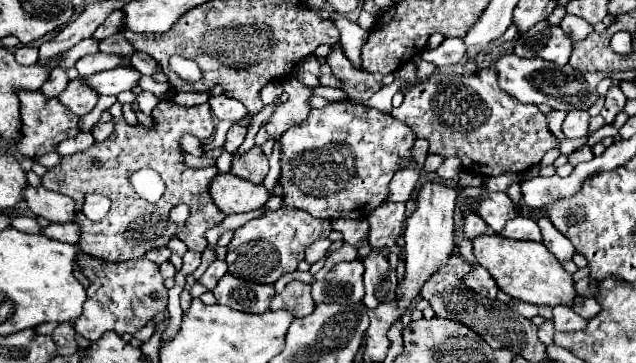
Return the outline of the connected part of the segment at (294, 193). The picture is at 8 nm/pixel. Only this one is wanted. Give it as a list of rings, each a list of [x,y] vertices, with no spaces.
[[[340,99],[340,101],[330,101],[324,109],[312,109],[306,123],[298,123],[294,127],[290,127],[286,133],[280,135],[280,167],[282,167],[282,177],[280,177],[280,185],[282,185],[282,191],[284,191],[284,205],[286,207],[296,207],[296,209],[302,209],[318,219],[366,219],[370,215],[370,211],[374,211],[380,203],[384,203],[386,195],[388,195],[388,183],[392,179],[392,175],[398,171],[398,159],[410,159],[410,149],[412,149],[412,143],[414,143],[414,133],[410,127],[406,127],[404,123],[396,121],[392,115],[386,115],[386,113],[380,113],[378,109],[372,109],[372,107],[366,107],[366,105],[356,105],[356,103],[350,103],[346,99]]]

